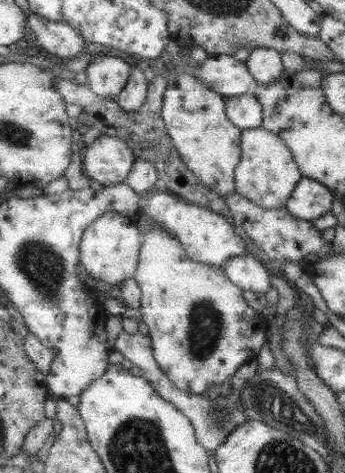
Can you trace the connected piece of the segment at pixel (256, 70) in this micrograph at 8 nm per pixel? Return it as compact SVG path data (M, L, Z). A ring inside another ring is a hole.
M256 48L245 61L248 71L252 74L256 83L270 83L274 79L282 76L284 66L280 52L275 49Z

